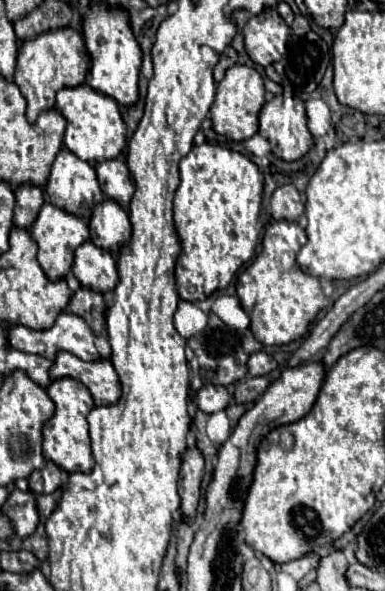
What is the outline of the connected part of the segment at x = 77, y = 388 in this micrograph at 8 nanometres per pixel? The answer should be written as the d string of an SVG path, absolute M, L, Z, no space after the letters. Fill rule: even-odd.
M73 378L53 380L51 386L47 388L47 394L55 402L55 414L43 428L43 456L45 460L51 460L55 466L63 468L67 474L73 472L87 474L93 468L91 440L89 440L89 426L87 426L87 414L95 408L93 398L89 390Z

